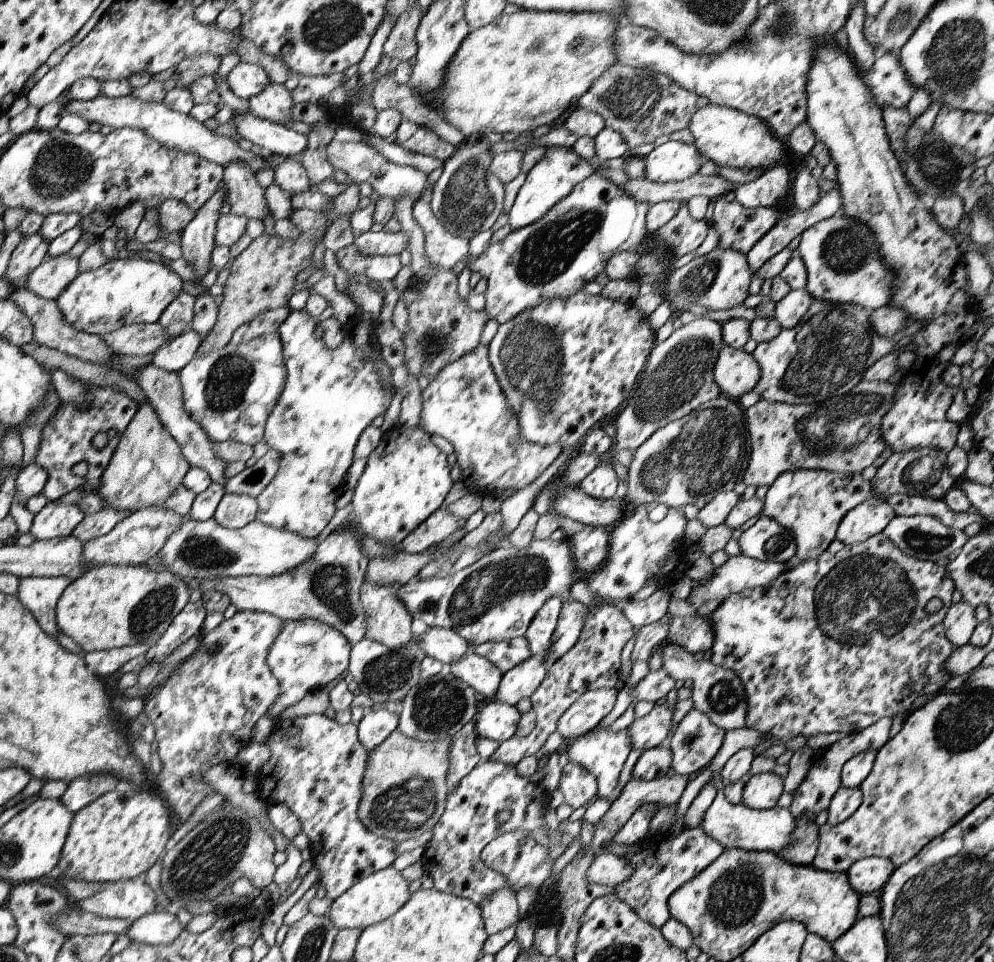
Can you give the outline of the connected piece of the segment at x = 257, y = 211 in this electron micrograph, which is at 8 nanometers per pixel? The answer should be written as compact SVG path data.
M236 160L225 167L222 182L227 190L230 214L261 220L269 214L264 198L265 189L258 184L252 168Z

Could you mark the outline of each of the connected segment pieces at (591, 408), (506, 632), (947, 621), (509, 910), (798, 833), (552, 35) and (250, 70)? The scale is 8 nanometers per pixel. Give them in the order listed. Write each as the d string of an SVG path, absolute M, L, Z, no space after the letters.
M584 290L576 292L574 296L566 298L566 300L560 300L560 298L554 298L554 300L544 300L540 302L535 308L528 308L524 312L520 312L516 318L500 324L498 332L492 339L492 342L488 345L490 363L492 369L496 374L499 386L501 387L504 396L508 402L508 406L514 410L516 418L518 418L518 426L520 432L520 438L526 440L526 442L532 442L532 444L539 444L544 446L545 444L560 444L562 450L566 447L573 447L579 451L582 444L584 444L584 438L588 436L588 433L598 425L605 417L614 416L618 414L626 404L626 398L630 396L630 392L634 390L636 382L638 382L638 376L644 372L644 366L648 362L648 358L655 347L656 332L650 328L650 320L648 316L644 316L638 308L635 306L635 302L620 302L603 298L601 295L591 296L586 295Z
M533 539L526 548L515 548L503 545L485 554L478 562L464 568L454 575L439 578L419 580L412 578L398 590L398 600L404 602L406 610L412 614L412 619L424 621L428 627L439 627L458 632L468 646L474 648L486 642L503 642L511 638L526 635L528 626L536 612L544 606L544 602L552 596L563 599L568 595L573 581L573 574L577 570L573 560L571 546L567 539L553 540Z
M964 600L952 604L944 616L943 626L946 638L956 647L969 644L970 638L978 625L976 610Z
M502 888L480 902L479 908L487 935L497 934L516 923L515 895L511 888Z
M796 818L796 828L790 836L790 844L780 850L780 857L787 862L811 866L818 851L818 824L808 818Z
M520 9L514 14L498 16L491 24L484 26L478 30L471 31L465 40L462 40L462 46L458 48L458 52L454 54L454 58L450 60L450 66L446 68L446 74L442 78L442 90L438 90L438 94L428 100L427 106L433 109L448 124L452 124L458 128L466 139L481 139L484 134L490 132L498 134L512 133L520 135L521 133L532 133L539 126L552 125L556 118L562 116L564 112L578 108L578 100L590 90L590 86L606 72L610 70L614 64L618 63L616 52L614 52L614 42L612 36L616 34L616 30L624 21L620 16L610 16L610 14L600 14L600 12L555 12L555 11L538 11L529 9Z
M239 62L228 74L227 82L235 96L248 99L260 94L262 88L271 84L268 74L253 63Z

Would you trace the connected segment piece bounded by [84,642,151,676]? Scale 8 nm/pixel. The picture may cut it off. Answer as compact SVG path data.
M140 642L135 646L84 653L84 657L86 664L94 670L94 674L114 676L126 662L130 662L140 654L146 654L150 647L149 642Z

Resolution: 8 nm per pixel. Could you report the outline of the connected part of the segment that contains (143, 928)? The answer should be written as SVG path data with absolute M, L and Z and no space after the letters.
M175 911L154 912L132 921L128 934L132 943L140 942L146 945L162 945L174 942L184 930Z

